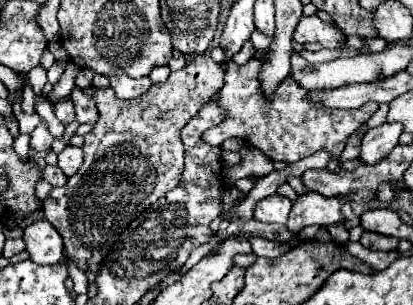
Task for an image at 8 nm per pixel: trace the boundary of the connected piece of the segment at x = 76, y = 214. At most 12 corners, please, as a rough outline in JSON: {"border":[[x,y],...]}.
{"border":[[190,56],[134,100],[92,88],[84,162],[42,200],[96,274],[182,180],[180,128],[224,86]]}

